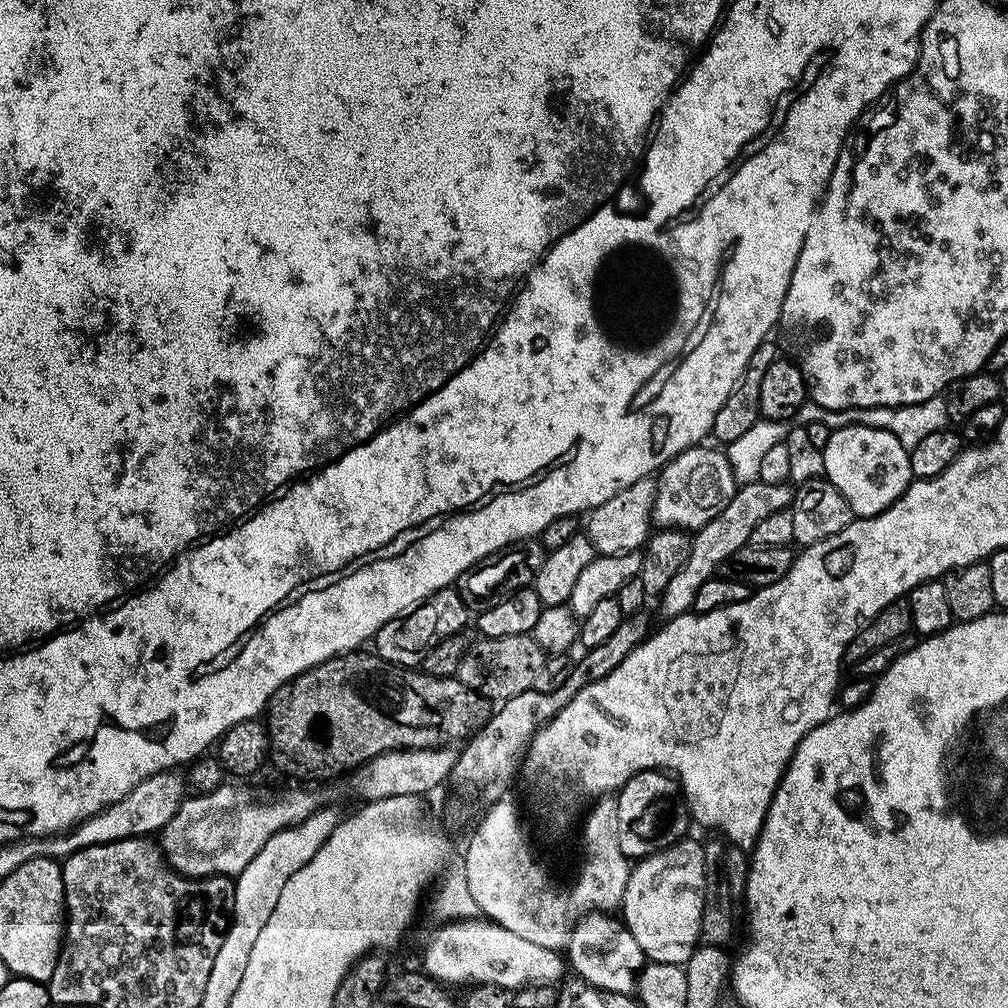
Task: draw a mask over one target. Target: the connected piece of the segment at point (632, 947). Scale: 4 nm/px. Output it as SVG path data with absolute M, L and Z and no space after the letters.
M603 912L581 915L568 933L566 960L571 971L573 968L573 973L588 984L607 992L628 994L636 987L636 977L643 970L646 957L628 927L619 919L612 919L616 918Z

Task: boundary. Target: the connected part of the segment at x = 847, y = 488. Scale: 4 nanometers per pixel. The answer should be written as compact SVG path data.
M852 427L833 429L823 454L825 479L838 490L855 517L877 516L888 509L908 489L914 477L910 470L909 449L898 438L881 428Z

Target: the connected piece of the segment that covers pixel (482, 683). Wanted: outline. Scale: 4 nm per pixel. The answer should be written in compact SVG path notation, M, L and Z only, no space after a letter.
M530 634L510 638L480 638L466 650L466 658L462 658L455 679L462 681L472 692L489 701L514 700L525 695L524 684L534 684L535 676L544 671L545 661L546 653Z

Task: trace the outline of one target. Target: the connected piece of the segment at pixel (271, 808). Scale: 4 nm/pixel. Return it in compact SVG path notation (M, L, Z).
M225 782L219 788L210 790L210 794L189 795L178 806L174 818L170 818L170 822L166 822L164 828L160 829L158 847L171 871L189 878L202 876L235 878L242 870L246 870L246 866L250 866L254 854L258 854L258 850L262 850L262 846L270 842L274 833L302 823L318 807L318 801L312 792L280 792L277 796L255 796L250 789L239 788L236 784L239 783Z

